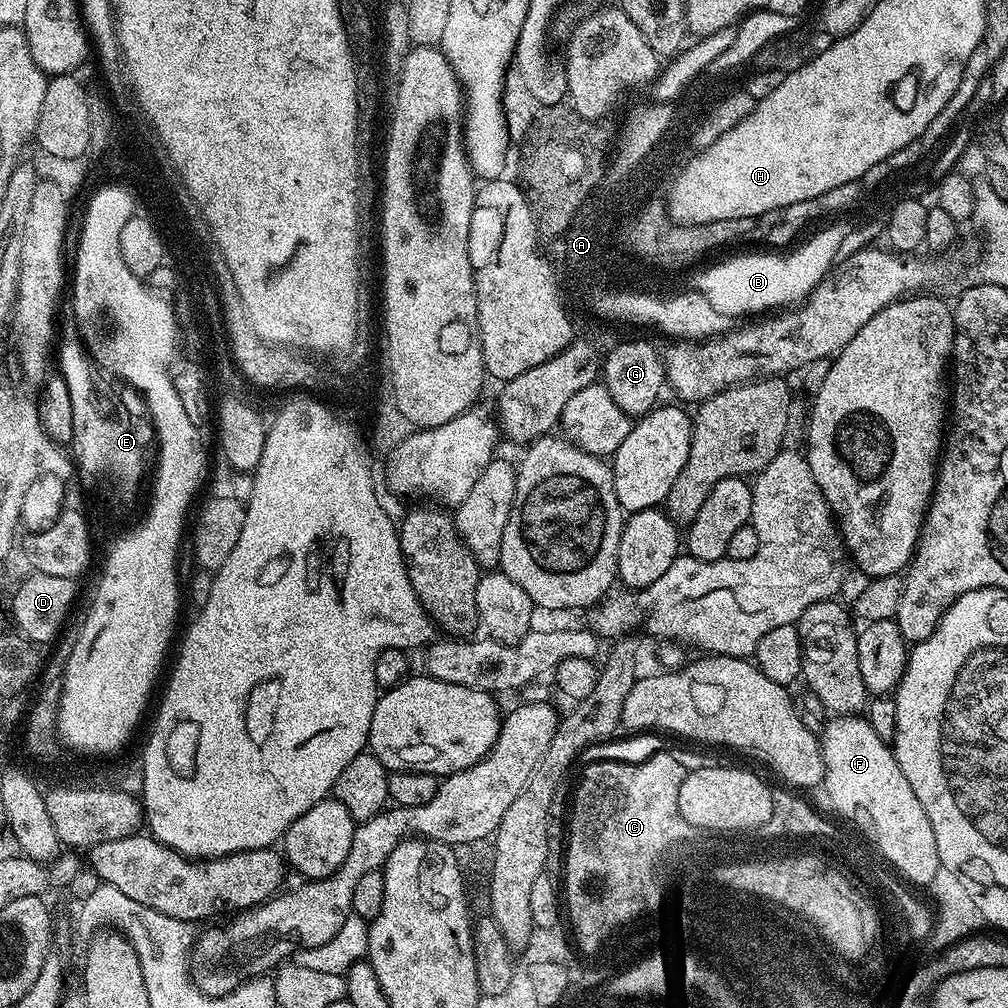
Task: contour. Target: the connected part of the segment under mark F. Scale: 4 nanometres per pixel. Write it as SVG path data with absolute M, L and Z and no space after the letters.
M860 714L833 715L823 725L818 739L820 753L824 759L822 788L831 800L831 807L837 808L840 812L856 812L861 808L872 823L873 838L871 839L878 842L882 854L905 881L913 880L916 884L928 886L932 880L937 879L941 875L942 865L938 858L938 842L934 842L934 826L930 826L930 818L922 802L918 802L918 794L912 789L910 782L906 782L906 774L902 774L896 761L895 751L890 747L889 741L879 736L874 726L870 726L867 718Z

